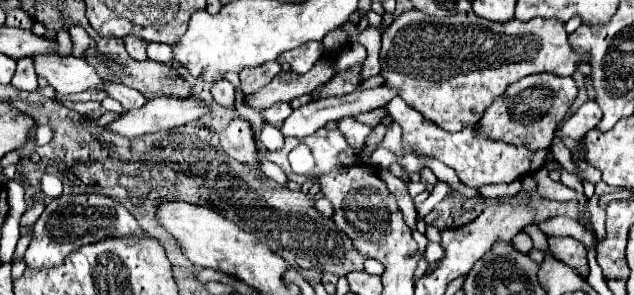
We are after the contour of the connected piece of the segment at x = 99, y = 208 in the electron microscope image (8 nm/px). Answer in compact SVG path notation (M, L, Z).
M82 193L76 197L56 197L48 201L44 213L34 225L30 247L24 253L24 261L30 269L52 269L60 267L64 259L76 249L104 241L110 237L144 237L142 227L134 215L110 197L100 193Z

